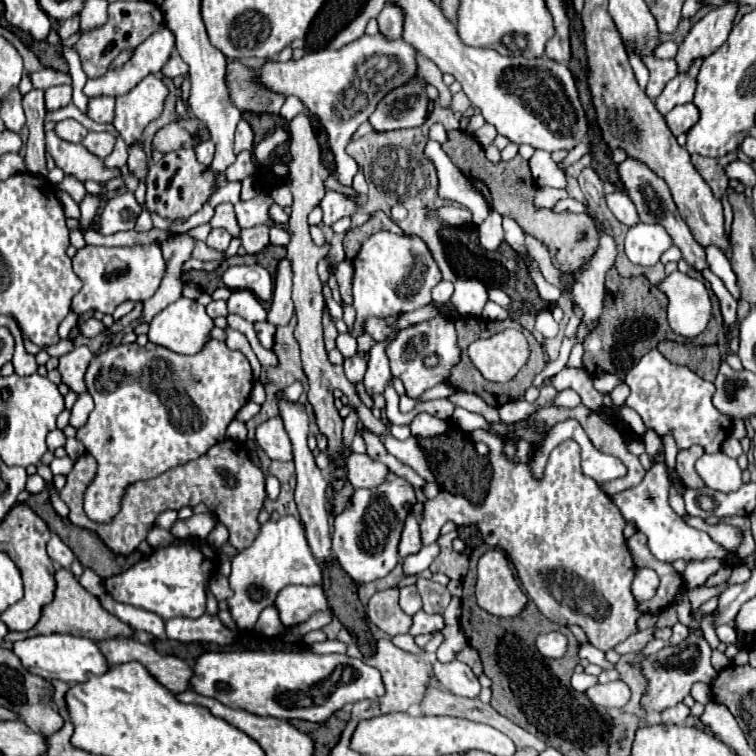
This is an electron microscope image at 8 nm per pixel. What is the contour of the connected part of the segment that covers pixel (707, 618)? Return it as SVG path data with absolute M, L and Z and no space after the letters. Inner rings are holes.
M713 612L704 615L702 620L700 621L700 627L702 629L702 633L704 633L704 639L710 643L710 647L712 649L716 649L718 647L718 637L716 637L715 627L713 625L714 621L714 614Z

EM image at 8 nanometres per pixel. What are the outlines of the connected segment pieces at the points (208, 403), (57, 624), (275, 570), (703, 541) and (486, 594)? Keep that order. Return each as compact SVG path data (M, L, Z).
M210 339L196 355L180 355L154 343L148 343L146 347L140 347L138 343L120 343L94 355L84 381L94 399L94 411L86 425L78 429L76 437L98 463L96 475L84 493L84 511L96 523L110 523L116 517L116 511L120 511L124 491L132 483L154 479L172 467L198 459L226 437L228 423L250 397L252 369L240 351L232 351L226 343L216 339Z
M58 569L56 571L56 591L54 591L54 599L52 603L44 605L44 611L40 615L40 621L36 623L36 627L32 627L30 631L18 633L18 631L10 631L4 637L2 647L10 649L14 641L20 639L28 639L34 635L50 635L50 633L70 633L76 637L86 637L86 639L110 639L110 637L130 637L132 629L126 623L120 623L120 619L116 619L112 613L104 611L104 607L100 605L100 601L90 595L68 569Z
M288 515L288 517L282 517L278 523L268 521L262 525L256 541L232 559L230 587L234 595L228 599L230 615L238 631L248 631L254 627L260 611L274 603L274 597L282 587L290 583L318 585L320 581L322 581L322 571L306 543L300 519Z
M654 461L654 465L646 471L646 477L642 479L640 485L624 491L624 493L618 493L614 495L614 503L616 507L620 509L622 517L626 521L632 521L636 523L636 527L648 537L648 543L650 543L650 551L656 559L660 561L666 561L666 563L672 563L676 559L684 559L684 561L692 561L692 559L708 559L708 557L720 557L720 559L726 559L726 565L738 565L748 553L754 551L754 539L750 535L750 519L748 517L726 517L722 519L724 523L730 523L730 525L736 525L740 529L744 529L744 541L742 545L736 549L736 553L726 553L720 545L716 545L708 533L704 531L698 531L690 525L686 525L676 513L674 509L670 507L668 503L668 491L670 491L670 483L668 483L668 477L666 477L666 467L662 461Z
M486 551L478 561L476 599L488 613L512 619L520 617L528 605L528 595L516 579L516 571L504 551Z

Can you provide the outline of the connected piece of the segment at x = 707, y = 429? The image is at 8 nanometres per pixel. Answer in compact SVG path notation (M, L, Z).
M658 349L648 351L626 373L624 383L630 387L626 405L632 407L659 437L672 435L679 450L684 450L690 445L702 445L706 453L716 453L730 435L732 419L728 419L728 415L720 415L716 407L706 403L716 393L714 383L700 379L690 367L670 363Z

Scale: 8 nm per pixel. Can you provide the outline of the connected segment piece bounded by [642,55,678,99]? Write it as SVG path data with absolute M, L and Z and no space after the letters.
M648 55L648 59L642 59L642 63L650 71L650 99L658 97L666 83L678 75L674 59L658 59Z

